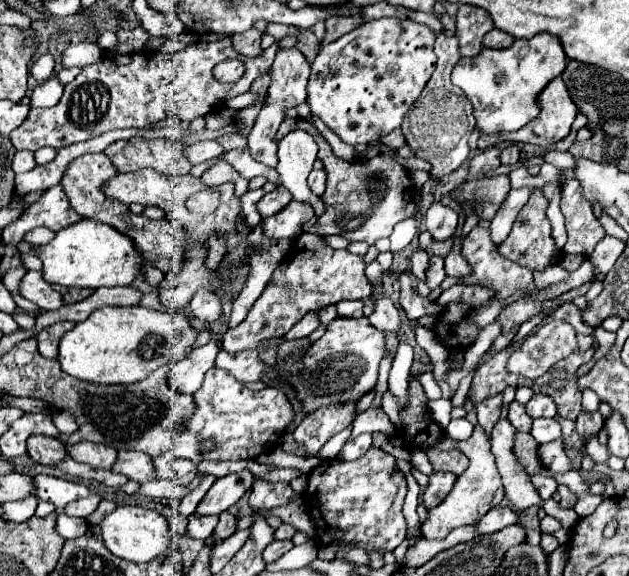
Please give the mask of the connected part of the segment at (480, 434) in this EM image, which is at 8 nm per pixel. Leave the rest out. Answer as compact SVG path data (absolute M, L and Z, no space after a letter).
M475 424L473 434L465 441L456 442L456 440L447 436L444 432L443 440L441 440L441 448L443 450L461 450L469 458L469 468L465 470L463 476L457 478L457 482L455 482L453 490L447 494L447 498L439 506L435 506L435 508L429 510L427 522L421 526L425 538L445 538L453 528L477 522L491 508L499 506L499 502L505 498L501 476L499 476L499 470L495 466L495 456L491 452L491 438L489 438L489 434L479 424Z

